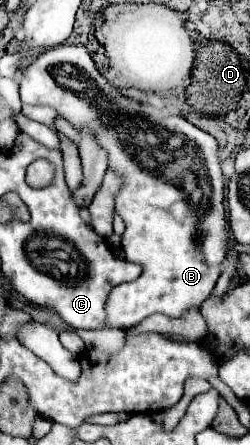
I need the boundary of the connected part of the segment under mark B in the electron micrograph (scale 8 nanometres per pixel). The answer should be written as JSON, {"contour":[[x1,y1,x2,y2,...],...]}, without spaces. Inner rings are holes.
{"contour":[[61,45,39,55,22,71,21,99,29,105,53,107,77,131,87,129,93,133,95,141,107,151,109,169,121,175,121,187,115,197,115,211,123,217,127,227,121,247,129,261,143,265,143,273,139,279,121,283,109,293,105,329,131,329,153,313,181,317,189,307,199,307,221,275,229,239,223,205,225,179,219,167,217,141,179,115,163,117,153,105,121,95,121,91,99,73,89,51,81,45]]}

